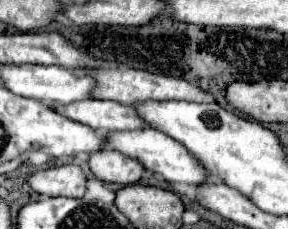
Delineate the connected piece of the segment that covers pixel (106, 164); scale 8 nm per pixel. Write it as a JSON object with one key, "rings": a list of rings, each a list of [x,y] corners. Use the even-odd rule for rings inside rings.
{"rings":[[[100,150],[90,154],[90,170],[98,180],[126,186],[138,182],[146,168],[142,168],[138,160],[122,156],[120,152]]]}

